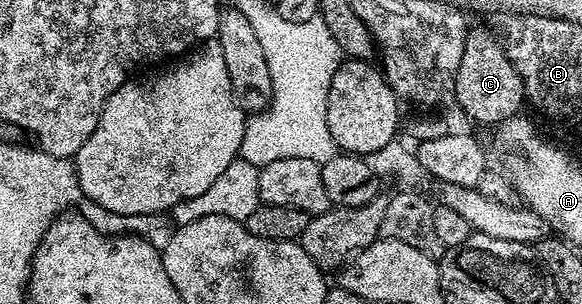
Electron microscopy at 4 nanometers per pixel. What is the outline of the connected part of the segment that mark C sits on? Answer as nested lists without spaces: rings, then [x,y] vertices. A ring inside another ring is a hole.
[[[477,26],[468,31],[465,36],[465,47],[463,48],[463,60],[459,60],[459,72],[455,72],[455,92],[453,93],[456,105],[461,105],[461,110],[469,118],[474,118],[477,122],[482,122],[485,126],[496,127],[498,124],[505,122],[508,118],[514,117],[517,110],[522,105],[526,105],[527,99],[523,80],[519,72],[511,64],[507,56],[502,39],[497,38],[489,30]]]

